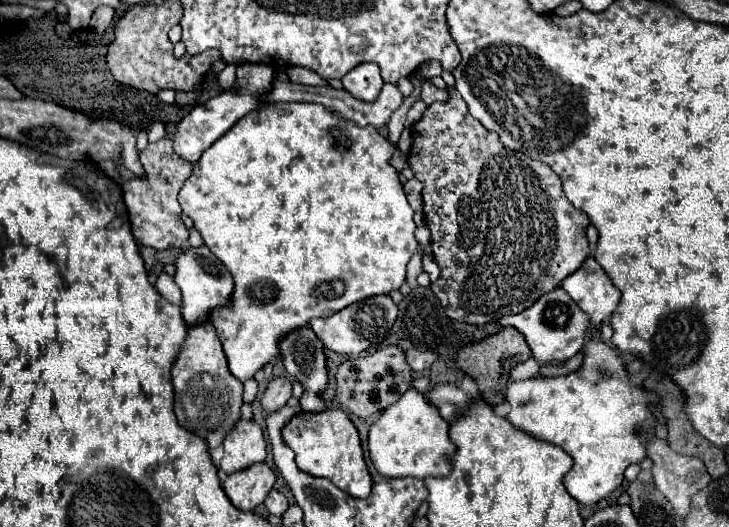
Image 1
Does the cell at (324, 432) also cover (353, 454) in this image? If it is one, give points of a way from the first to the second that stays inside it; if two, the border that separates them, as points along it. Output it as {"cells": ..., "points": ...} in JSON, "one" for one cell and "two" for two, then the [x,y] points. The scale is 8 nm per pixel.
{"cells":"one","points":[[349,451],[356,451]]}

